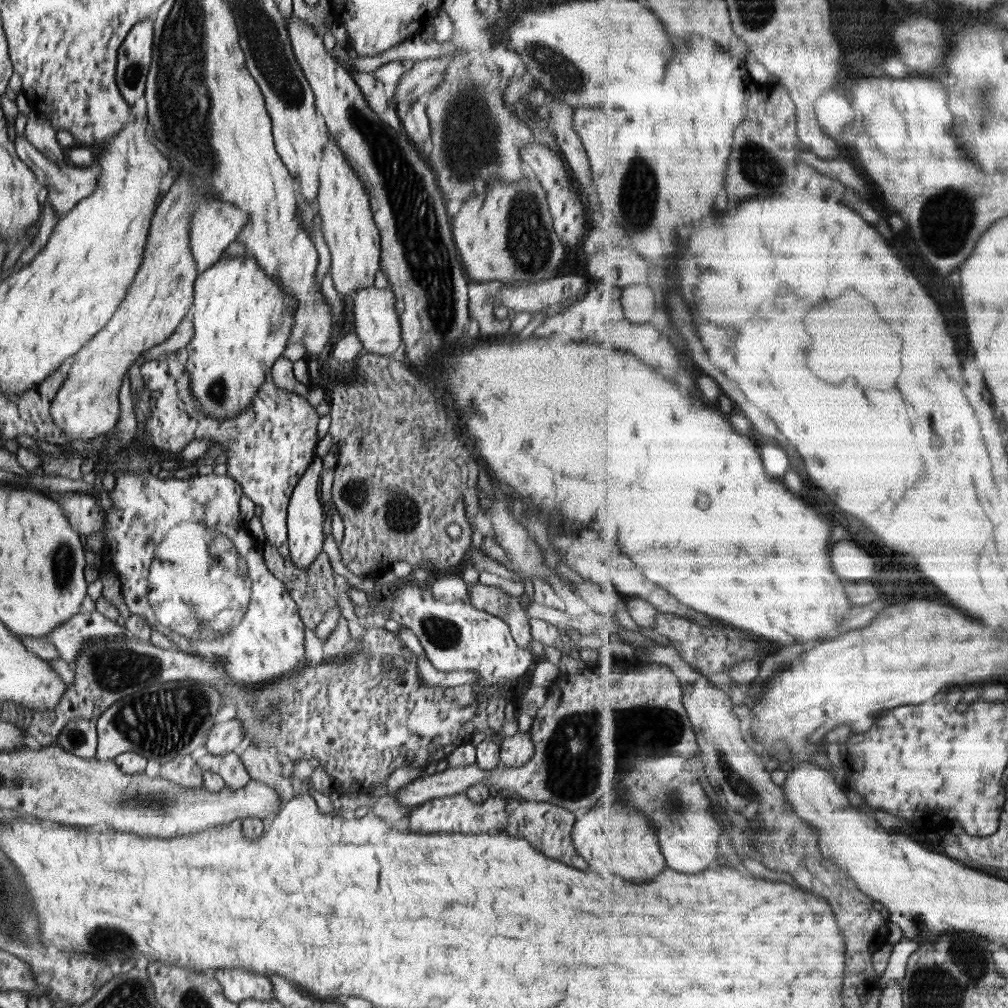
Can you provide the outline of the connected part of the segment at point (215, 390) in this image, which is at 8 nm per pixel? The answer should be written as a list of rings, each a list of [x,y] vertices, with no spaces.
[[[245,254],[239,257],[222,257],[219,258],[208,270],[199,274],[194,281],[194,301],[192,307],[194,307],[194,337],[192,341],[184,348],[184,361],[191,378],[191,393],[195,398],[195,401],[199,404],[199,409],[209,417],[215,419],[232,418],[237,415],[241,410],[248,408],[249,404],[253,401],[258,392],[258,389],[262,386],[262,383],[266,380],[266,377],[271,372],[271,368],[274,366],[278,357],[282,352],[286,350],[286,345],[289,343],[291,337],[292,327],[295,321],[295,310],[298,308],[296,300],[292,296],[288,296],[284,292],[283,286],[270,278],[265,270],[258,264],[258,261],[252,256]]]

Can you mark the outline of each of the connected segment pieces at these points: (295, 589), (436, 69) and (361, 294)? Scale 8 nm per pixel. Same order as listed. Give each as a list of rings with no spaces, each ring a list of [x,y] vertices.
[[[270,542],[262,544],[263,557],[268,567],[268,570],[279,578],[286,587],[286,590],[290,593],[290,596],[296,601],[300,618],[305,624],[306,628],[315,630],[317,624],[323,619],[324,613],[333,606],[338,605],[336,586],[334,579],[337,574],[330,565],[330,560],[326,553],[318,555],[318,558],[307,568],[298,568],[291,558],[284,558],[278,553],[278,549],[272,546]]]
[[[441,57],[416,62],[403,61],[405,71],[410,71],[400,79],[395,93],[390,97],[392,106],[401,116],[404,115],[419,98],[423,98],[424,94],[429,94],[443,81],[448,65],[448,61],[444,61]]]
[[[374,285],[360,288],[353,294],[354,299],[354,332],[363,344],[365,352],[389,355],[402,348],[402,331],[398,313],[396,312],[396,296],[391,288],[379,289]]]

